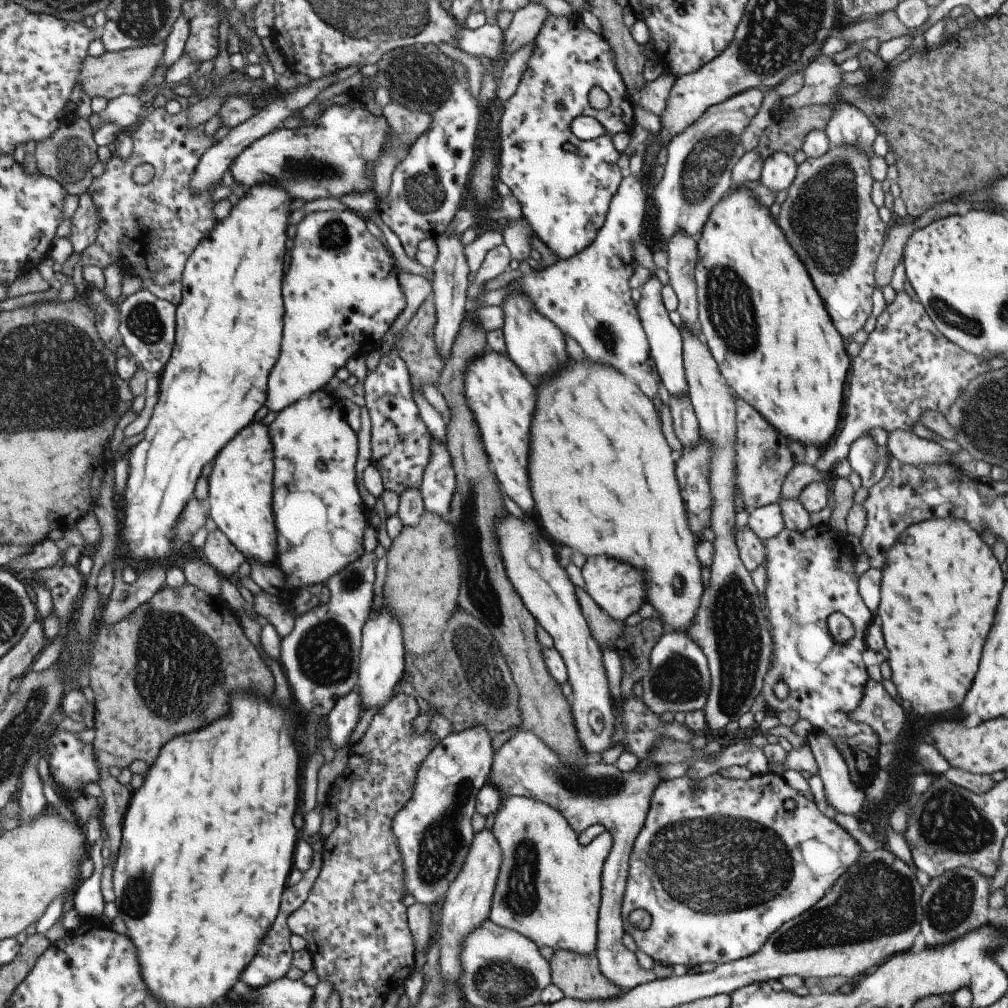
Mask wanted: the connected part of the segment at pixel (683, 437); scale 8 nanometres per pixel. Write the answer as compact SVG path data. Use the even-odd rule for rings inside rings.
M687 393L681 398L669 396L668 408L672 418L673 434L680 446L697 446L700 432Z

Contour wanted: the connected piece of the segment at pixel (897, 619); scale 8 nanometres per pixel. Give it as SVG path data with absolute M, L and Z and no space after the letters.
M931 518L912 524L889 546L884 566L880 569L876 621L887 648L885 661L891 670L890 681L897 691L897 699L907 700L919 716L945 714L957 708L977 670L981 646L991 626L997 598L1005 580L991 548L979 535L959 518Z

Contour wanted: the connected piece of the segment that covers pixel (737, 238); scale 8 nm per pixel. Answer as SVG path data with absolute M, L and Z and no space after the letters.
M745 186L731 189L711 208L695 239L697 325L719 374L735 397L755 408L781 436L824 450L837 433L843 407L841 392L850 363L841 335L835 330L803 262L787 244L769 208L759 206L753 192Z

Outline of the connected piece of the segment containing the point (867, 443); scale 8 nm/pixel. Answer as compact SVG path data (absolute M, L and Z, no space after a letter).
M868 435L851 443L846 458L851 470L860 478L860 486L871 488L883 478L889 455L884 446L877 446Z

